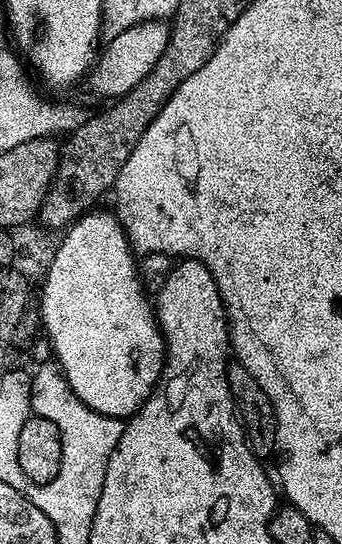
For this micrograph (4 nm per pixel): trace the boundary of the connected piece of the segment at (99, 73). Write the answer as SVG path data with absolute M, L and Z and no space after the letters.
M162 18L133 24L128 26L128 30L109 37L105 41L106 49L104 44L88 73L91 90L98 96L110 96L109 98L127 96L137 84L148 78L156 62L160 62L160 54L164 54L169 37L170 24Z

